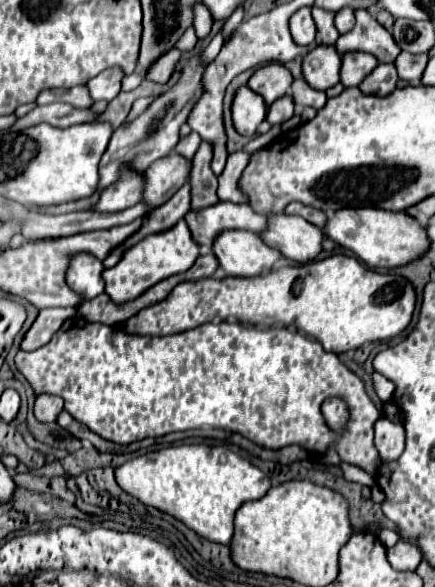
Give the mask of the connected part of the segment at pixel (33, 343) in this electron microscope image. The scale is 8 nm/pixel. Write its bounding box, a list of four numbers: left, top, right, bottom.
[19,308,77,350]

